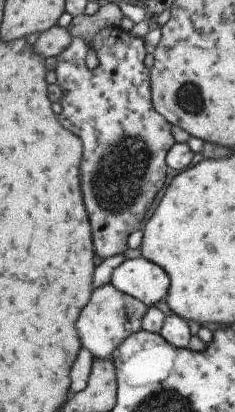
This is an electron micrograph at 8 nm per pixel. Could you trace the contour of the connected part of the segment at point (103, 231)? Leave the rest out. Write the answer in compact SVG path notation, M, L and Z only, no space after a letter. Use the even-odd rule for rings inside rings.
M106 27L100 30L98 34L94 35L94 40L92 40L92 50L96 52L96 58L98 64L95 68L88 70L86 64L84 63L84 56L86 52L90 50L90 46L86 44L83 38L74 37L69 45L56 57L56 84L62 89L62 110L58 114L58 122L70 130L72 134L76 134L82 142L82 162L80 162L80 188L82 188L82 198L84 198L84 204L86 204L86 210L88 210L88 218L90 218L90 230L92 230L92 244L94 244L94 254L100 259L108 258L110 256L115 256L121 254L126 249L126 238L128 234L137 231L142 218L146 216L150 204L154 202L154 196L156 192L162 188L164 184L164 176L166 176L166 163L165 156L168 149L175 143L174 139L170 135L170 123L165 121L164 118L158 114L152 106L150 93L149 93L149 70L142 63L145 51L143 45L143 39L140 37L134 37L128 34L128 32L123 32L120 28L116 27Z

